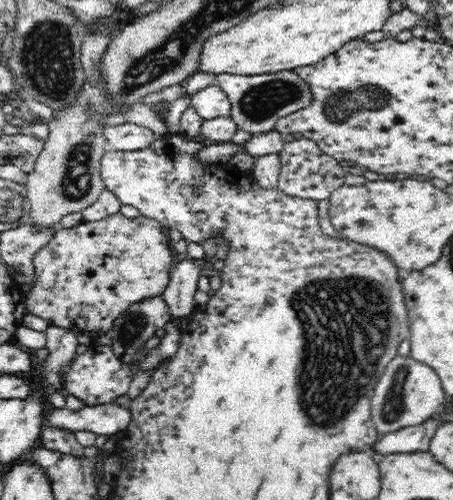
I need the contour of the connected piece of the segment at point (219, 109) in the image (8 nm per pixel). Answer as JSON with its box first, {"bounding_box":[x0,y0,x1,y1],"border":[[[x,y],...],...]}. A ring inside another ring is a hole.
{"bounding_box":[191,83,231,120],"border":[[[216,83],[208,85],[191,97],[191,105],[205,120],[231,117],[231,105],[227,93]]]}

